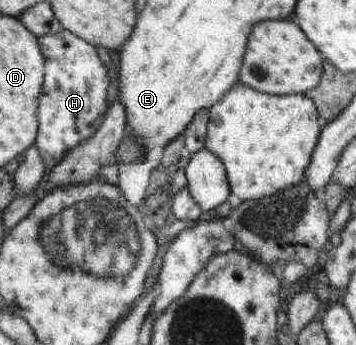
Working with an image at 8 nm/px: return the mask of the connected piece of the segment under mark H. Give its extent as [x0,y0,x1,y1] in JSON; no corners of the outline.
[35,30,113,167]

